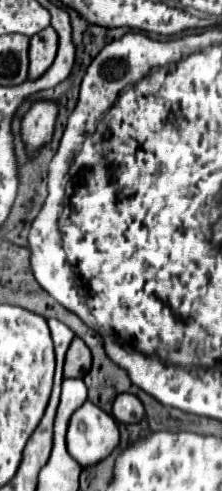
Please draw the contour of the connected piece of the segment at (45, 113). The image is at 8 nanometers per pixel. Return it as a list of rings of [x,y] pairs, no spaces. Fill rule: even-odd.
[[[35,102],[21,122],[21,132],[27,148],[31,152],[39,150],[51,140],[55,128],[57,104],[55,102]]]

